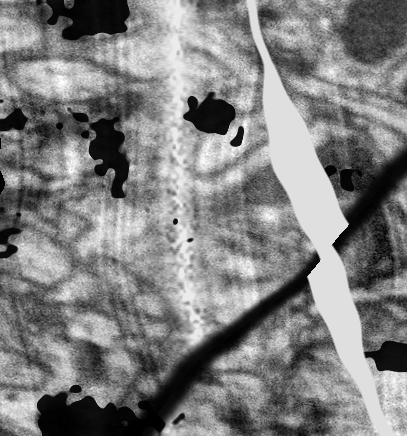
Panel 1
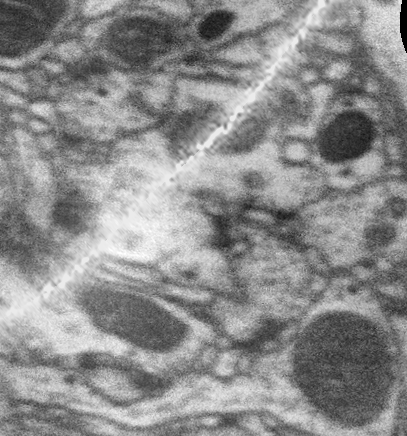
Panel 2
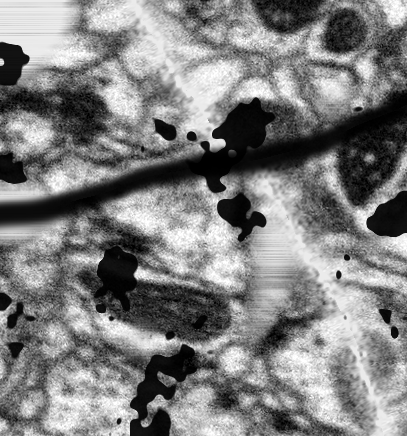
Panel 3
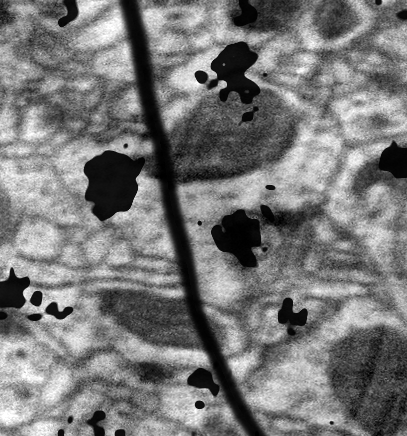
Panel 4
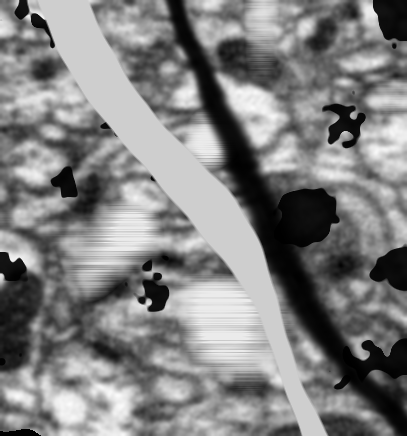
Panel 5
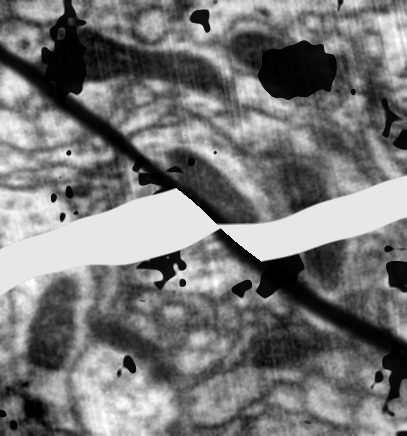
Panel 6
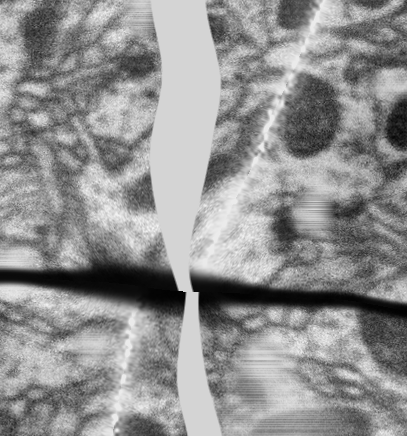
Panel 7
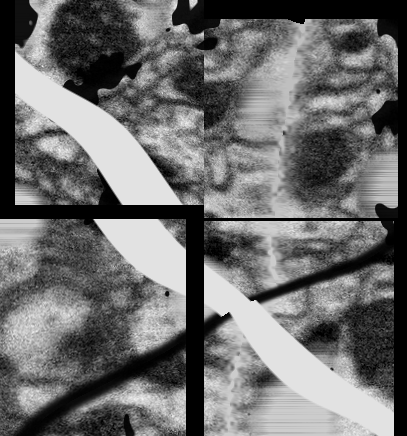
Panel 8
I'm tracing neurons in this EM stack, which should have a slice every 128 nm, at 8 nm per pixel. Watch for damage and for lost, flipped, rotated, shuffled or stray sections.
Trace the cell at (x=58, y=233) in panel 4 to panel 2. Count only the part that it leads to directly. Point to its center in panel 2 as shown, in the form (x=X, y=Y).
(x=0, y=276)

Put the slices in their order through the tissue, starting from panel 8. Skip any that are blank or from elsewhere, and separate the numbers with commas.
8, 2, 7, 4, 3, 1, 5, 6

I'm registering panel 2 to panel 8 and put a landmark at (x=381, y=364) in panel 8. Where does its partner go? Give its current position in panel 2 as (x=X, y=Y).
(x=328, y=367)

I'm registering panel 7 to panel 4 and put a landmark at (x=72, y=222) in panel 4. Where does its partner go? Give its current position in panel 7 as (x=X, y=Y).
(x=49, y=242)

